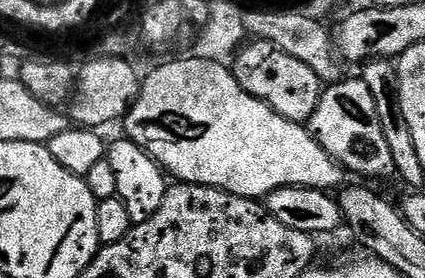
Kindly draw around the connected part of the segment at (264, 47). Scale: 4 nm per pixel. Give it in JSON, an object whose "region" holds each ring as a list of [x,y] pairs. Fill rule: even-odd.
{"region":[[[255,39],[250,43],[239,49],[233,62],[233,72],[240,87],[257,100],[266,103],[270,109],[277,111],[277,115],[285,119],[300,123],[310,122],[325,88],[312,67],[301,63],[301,59],[287,55],[269,41]]]}

